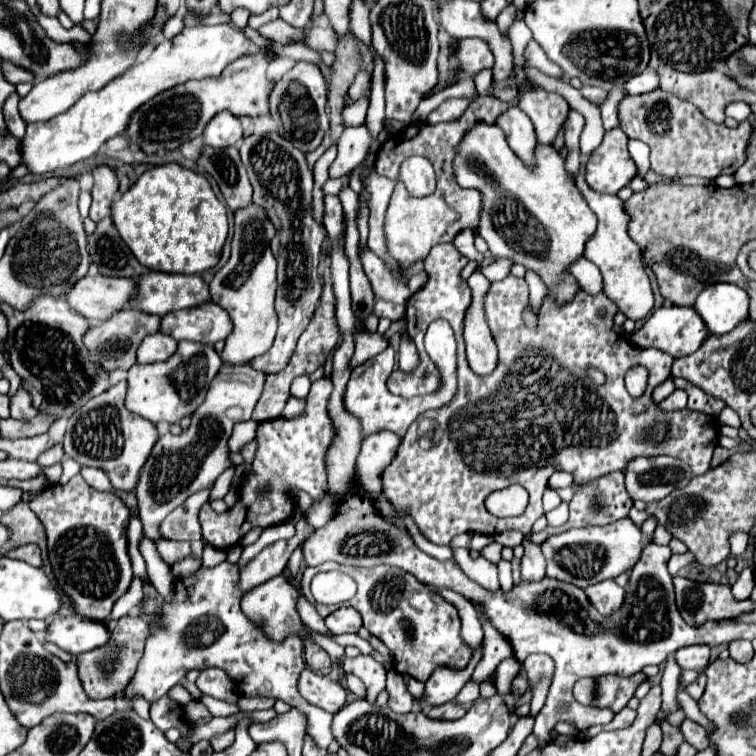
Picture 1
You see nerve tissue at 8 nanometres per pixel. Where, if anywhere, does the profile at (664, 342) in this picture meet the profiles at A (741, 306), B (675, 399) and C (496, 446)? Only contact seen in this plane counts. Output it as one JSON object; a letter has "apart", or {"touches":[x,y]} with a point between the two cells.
{"A":{"touches":[702,319]},"B":"apart","C":{"touches":[650,347]}}

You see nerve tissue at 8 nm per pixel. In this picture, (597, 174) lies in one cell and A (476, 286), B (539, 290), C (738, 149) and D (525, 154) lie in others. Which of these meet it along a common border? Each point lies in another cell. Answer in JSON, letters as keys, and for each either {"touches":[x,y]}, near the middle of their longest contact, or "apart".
{"A":"apart","B":"apart","C":{"touches":[624,132]},"D":"apart"}

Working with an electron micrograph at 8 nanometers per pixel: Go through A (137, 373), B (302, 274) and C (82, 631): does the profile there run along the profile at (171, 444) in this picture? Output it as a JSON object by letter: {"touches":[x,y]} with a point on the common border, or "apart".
{"A":{"touches":[206,392]},"B":{"touches":[256,369]},"C":"apart"}

